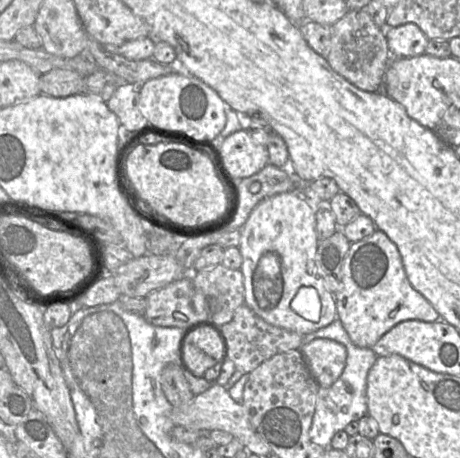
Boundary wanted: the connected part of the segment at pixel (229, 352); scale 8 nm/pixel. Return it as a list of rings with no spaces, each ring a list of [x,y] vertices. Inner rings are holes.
[[[247,305],[239,306],[228,323],[220,326],[226,341],[226,354],[234,362],[236,370],[250,373],[262,362],[272,356],[289,350],[297,350],[302,347],[303,335],[273,326],[254,313]]]

